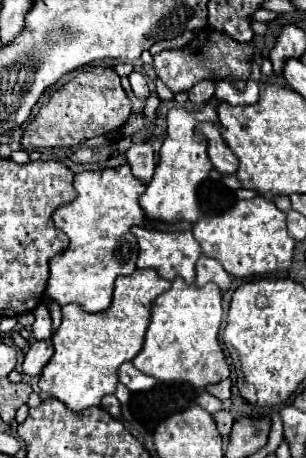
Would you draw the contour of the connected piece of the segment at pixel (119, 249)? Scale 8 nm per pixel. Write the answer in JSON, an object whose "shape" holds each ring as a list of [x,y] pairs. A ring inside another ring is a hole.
{"shape":[[[129,165],[103,171],[83,171],[75,175],[75,189],[79,197],[57,209],[53,221],[69,237],[69,249],[51,259],[51,277],[45,295],[59,305],[79,303],[89,313],[105,311],[111,305],[113,283],[119,275],[135,271],[137,239],[131,227],[149,227],[149,217],[139,205],[145,183],[133,177]]]}

